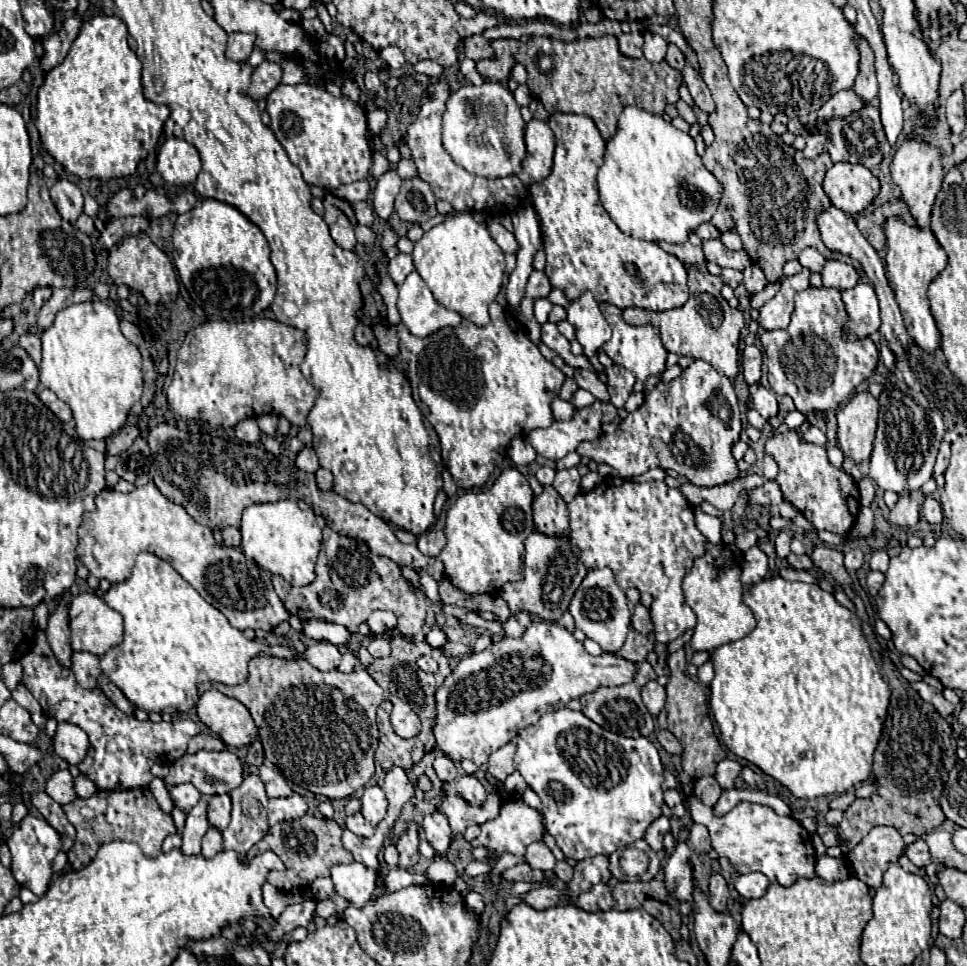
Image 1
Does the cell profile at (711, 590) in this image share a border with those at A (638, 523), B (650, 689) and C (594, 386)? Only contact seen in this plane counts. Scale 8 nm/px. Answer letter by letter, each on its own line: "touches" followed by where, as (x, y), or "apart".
A: touches (682, 585)
B: apart
C: apart

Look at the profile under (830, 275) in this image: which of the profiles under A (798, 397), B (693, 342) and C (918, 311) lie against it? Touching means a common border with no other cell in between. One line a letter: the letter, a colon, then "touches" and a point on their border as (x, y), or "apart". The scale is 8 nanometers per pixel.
A: touches (831, 288)
B: apart
C: apart

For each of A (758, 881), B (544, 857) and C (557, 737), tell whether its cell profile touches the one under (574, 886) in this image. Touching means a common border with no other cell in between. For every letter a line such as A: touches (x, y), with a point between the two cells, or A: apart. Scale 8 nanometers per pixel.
A: apart
B: apart
C: touches (593, 857)

